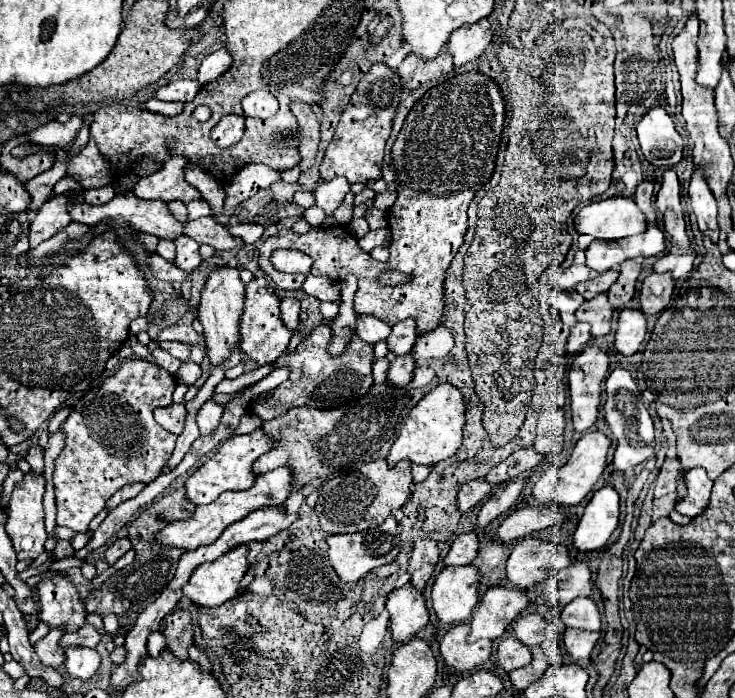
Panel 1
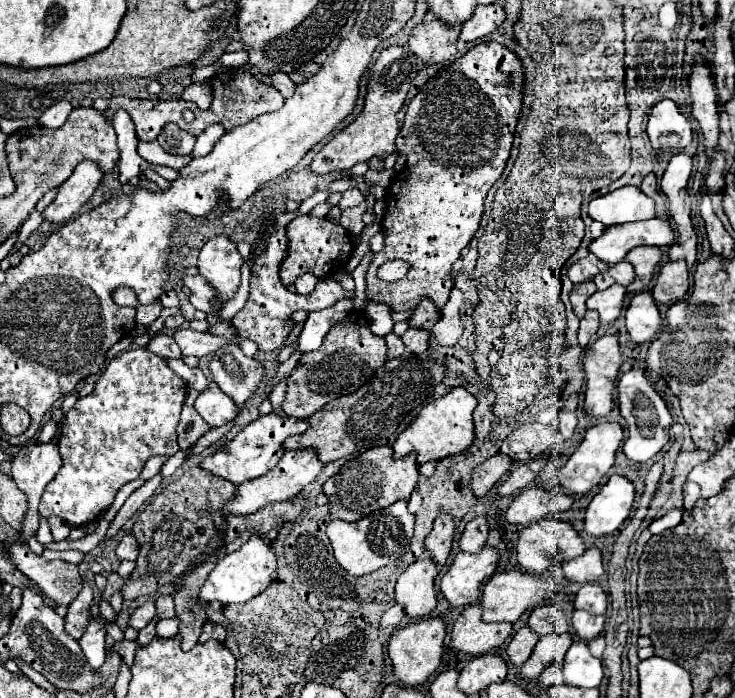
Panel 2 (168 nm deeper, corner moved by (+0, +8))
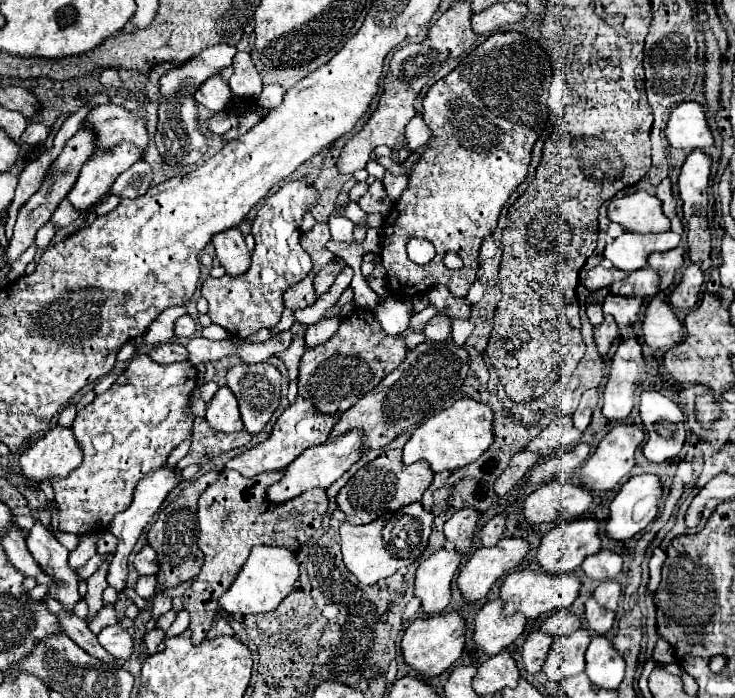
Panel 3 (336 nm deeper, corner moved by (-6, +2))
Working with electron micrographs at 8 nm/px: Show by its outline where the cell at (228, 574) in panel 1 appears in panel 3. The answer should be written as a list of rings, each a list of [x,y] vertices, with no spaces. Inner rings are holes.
[[[254,546],[250,550],[250,556],[234,580],[234,584],[220,596],[220,606],[228,614],[260,614],[260,612],[272,612],[278,608],[278,604],[296,588],[298,580],[298,562],[294,552],[286,548],[274,548],[274,546]]]

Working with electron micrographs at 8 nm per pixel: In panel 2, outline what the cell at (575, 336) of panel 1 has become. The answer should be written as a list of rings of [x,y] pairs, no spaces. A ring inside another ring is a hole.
[[[588,310],[586,316],[580,320],[580,330],[578,330],[578,344],[584,348],[590,344],[594,334],[598,332],[598,314],[594,310]]]

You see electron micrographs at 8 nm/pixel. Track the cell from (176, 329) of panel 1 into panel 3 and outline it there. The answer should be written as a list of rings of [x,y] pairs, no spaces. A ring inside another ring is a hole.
[[[186,314],[186,316],[180,316],[174,324],[174,334],[178,338],[190,338],[192,334],[196,332],[196,322]]]

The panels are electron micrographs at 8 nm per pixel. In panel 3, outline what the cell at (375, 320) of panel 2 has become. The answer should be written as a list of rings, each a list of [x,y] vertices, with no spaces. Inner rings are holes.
[[[388,296],[374,308],[374,316],[386,334],[402,334],[408,328],[412,316],[412,300]]]

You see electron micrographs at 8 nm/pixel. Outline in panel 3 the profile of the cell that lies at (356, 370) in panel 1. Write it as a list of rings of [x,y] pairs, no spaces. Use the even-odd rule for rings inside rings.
[[[356,308],[340,322],[338,332],[322,346],[304,348],[300,360],[298,394],[310,400],[324,414],[342,414],[354,406],[366,392],[374,390],[380,380],[406,358],[406,342],[402,334],[390,336],[382,330],[374,312]]]

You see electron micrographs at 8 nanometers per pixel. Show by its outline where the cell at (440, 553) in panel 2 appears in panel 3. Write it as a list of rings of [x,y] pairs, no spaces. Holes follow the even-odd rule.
[[[462,508],[458,510],[446,524],[444,524],[444,534],[446,540],[460,552],[466,554],[472,546],[474,532],[478,524],[478,512],[474,508]]]

